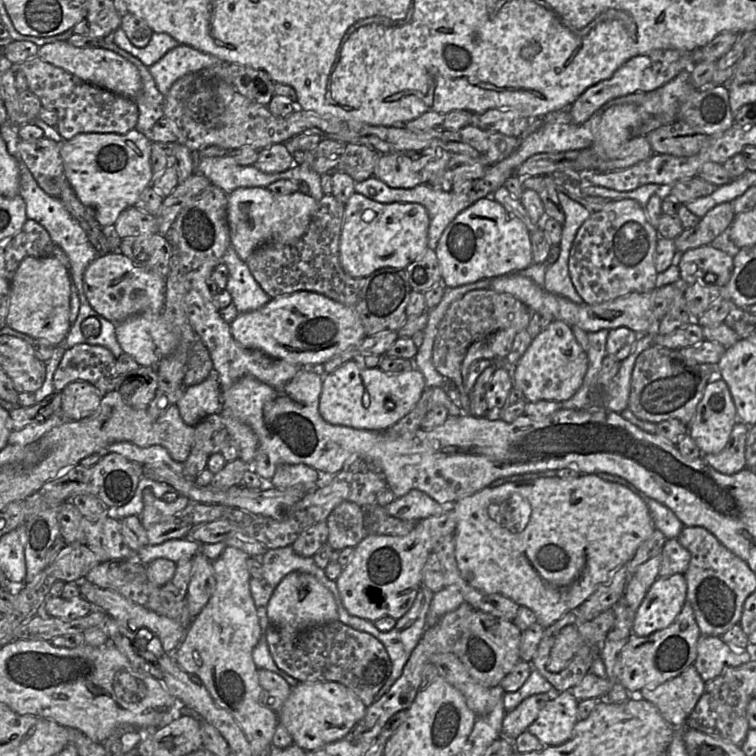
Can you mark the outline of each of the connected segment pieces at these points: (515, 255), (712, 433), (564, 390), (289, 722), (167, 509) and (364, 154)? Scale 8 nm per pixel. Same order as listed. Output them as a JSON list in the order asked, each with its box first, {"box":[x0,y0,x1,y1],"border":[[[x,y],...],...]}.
[{"box":[434,196,533,288],"border":[[[492,196],[483,197],[461,211],[446,227],[434,251],[446,288],[518,272],[533,264],[530,232]]]},{"box":[689,379,739,454],"border":[[[723,379],[709,382],[689,424],[689,435],[702,454],[718,454],[739,421],[729,387]]]},{"box":[514,320,588,402],"border":[[[553,320],[543,329],[514,365],[514,388],[520,389],[525,400],[563,402],[570,399],[581,387],[588,369],[588,355],[578,343],[571,326]]]},{"box":[278,681,367,751],"border":[[[333,681],[300,682],[278,712],[281,723],[295,744],[305,751],[314,751],[345,737],[364,717],[367,707],[345,685]]]},{"box":[140,488,190,529],"border":[[[149,488],[143,491],[142,499],[144,507],[140,521],[145,529],[169,520],[190,503],[190,500],[182,495],[179,495],[175,502],[166,503],[162,499],[156,498]]]},{"box":[339,144,381,183],"border":[[[347,144],[340,156],[339,169],[348,174],[356,183],[363,182],[375,173],[381,154],[362,144]]]}]

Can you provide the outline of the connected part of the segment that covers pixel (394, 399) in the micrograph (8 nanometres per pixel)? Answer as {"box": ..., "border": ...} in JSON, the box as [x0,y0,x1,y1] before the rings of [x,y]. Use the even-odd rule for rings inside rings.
{"box":[319,360,426,431],"border":[[[350,360],[329,374],[323,374],[319,413],[329,424],[370,431],[386,431],[406,416],[418,403],[426,389],[423,374],[416,368],[397,374],[388,374],[378,367],[364,368]]]}

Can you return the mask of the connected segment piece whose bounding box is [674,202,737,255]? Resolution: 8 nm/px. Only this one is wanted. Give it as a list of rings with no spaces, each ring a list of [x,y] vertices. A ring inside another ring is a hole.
[[[722,203],[708,211],[693,228],[684,229],[675,239],[678,255],[693,248],[709,245],[728,230],[737,215],[731,203]]]

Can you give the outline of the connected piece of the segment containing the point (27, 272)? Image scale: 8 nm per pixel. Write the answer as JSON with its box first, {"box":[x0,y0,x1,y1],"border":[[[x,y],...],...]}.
{"box":[6,256,71,346],"border":[[[54,256],[25,257],[19,264],[11,282],[9,311],[6,326],[39,339],[52,346],[63,344],[71,328],[70,315],[70,278],[67,268]]]}

